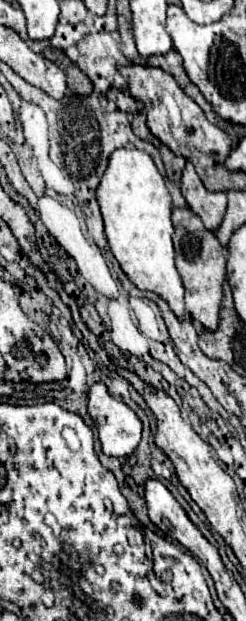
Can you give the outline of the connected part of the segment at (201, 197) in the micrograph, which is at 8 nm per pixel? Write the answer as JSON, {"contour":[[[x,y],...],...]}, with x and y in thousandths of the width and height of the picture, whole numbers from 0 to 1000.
{"contour":[[[760,259],[744,272],[736,308],[744,308],[744,317],[760,320],[768,337],[817,349],[841,369],[874,372],[890,366],[890,356],[907,356],[907,343],[923,333],[923,314],[907,308],[841,308],[809,282],[793,279],[776,259]]]}

